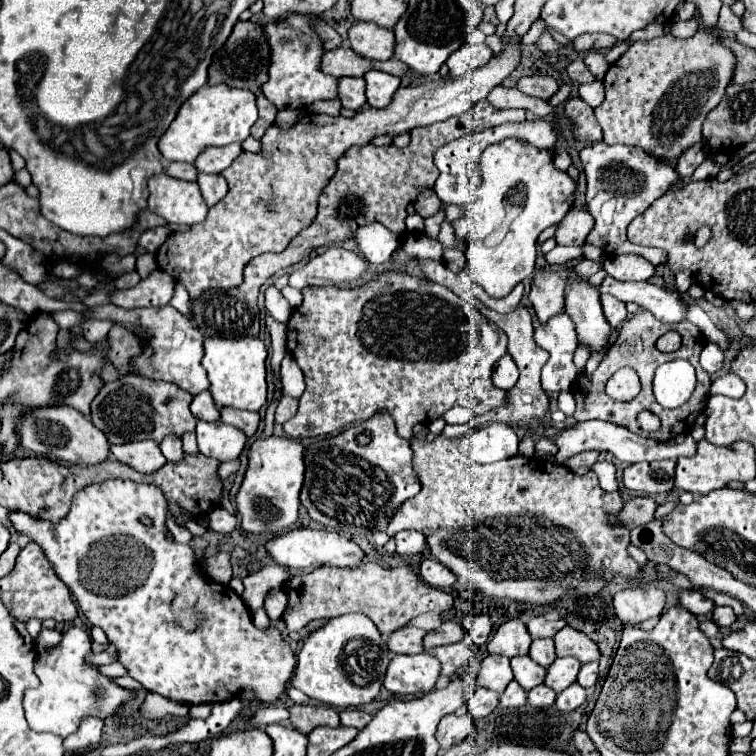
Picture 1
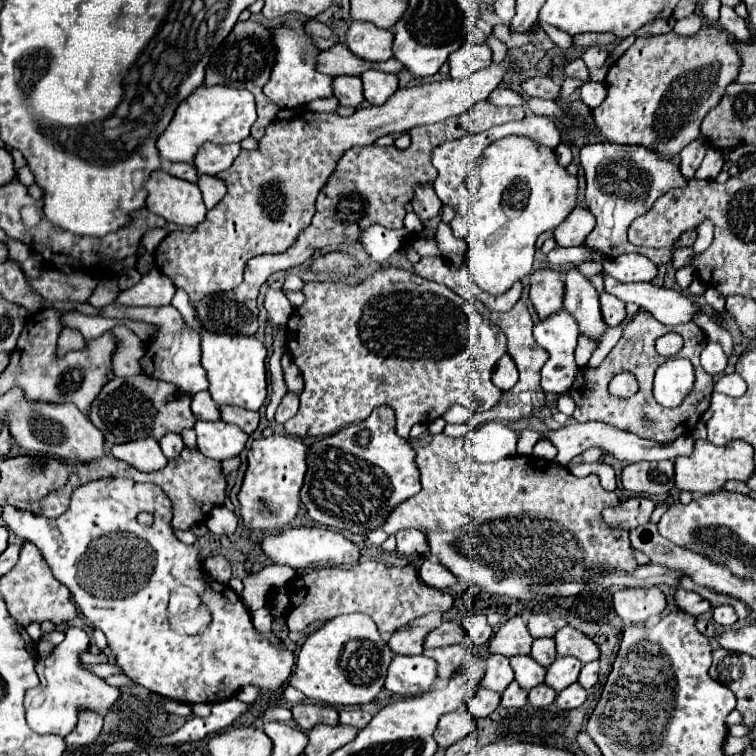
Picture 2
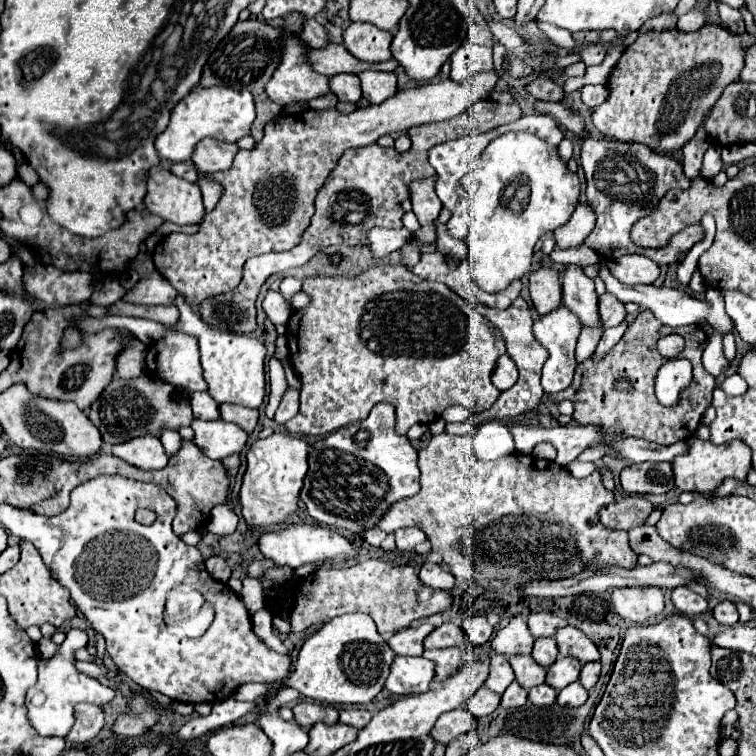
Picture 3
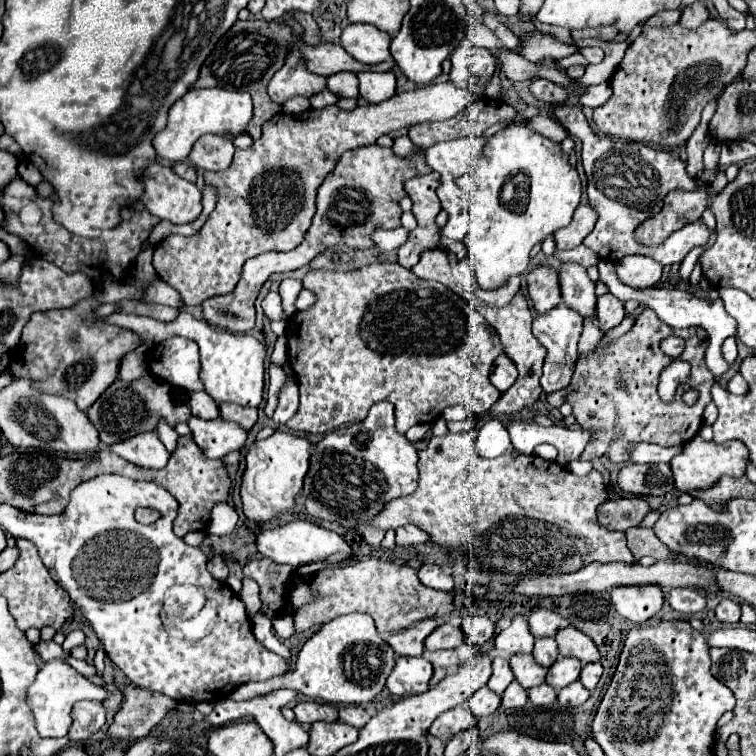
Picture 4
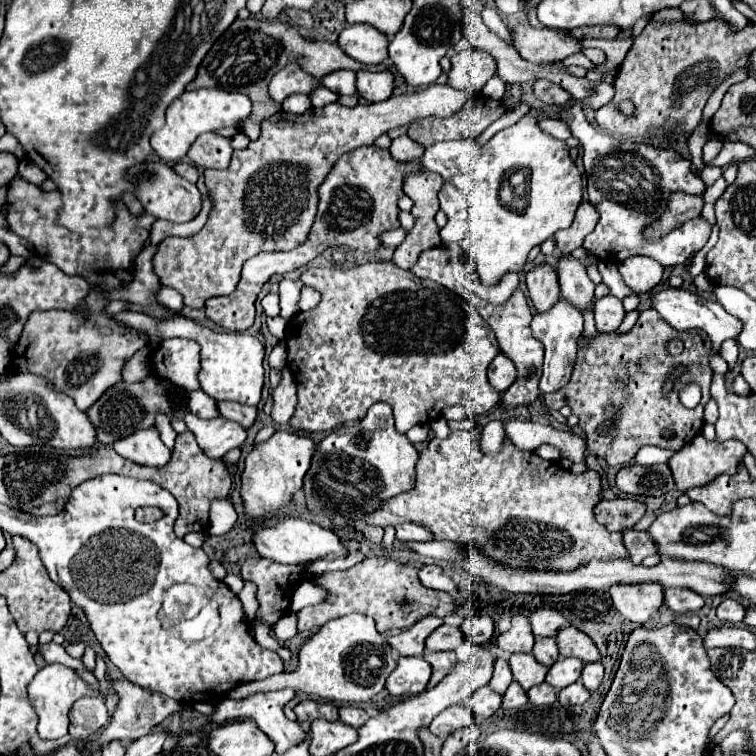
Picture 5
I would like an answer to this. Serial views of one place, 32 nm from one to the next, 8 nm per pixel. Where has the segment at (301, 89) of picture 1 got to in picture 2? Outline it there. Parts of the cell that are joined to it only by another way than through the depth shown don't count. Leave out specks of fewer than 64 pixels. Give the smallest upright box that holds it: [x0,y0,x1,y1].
[264,20,334,108]

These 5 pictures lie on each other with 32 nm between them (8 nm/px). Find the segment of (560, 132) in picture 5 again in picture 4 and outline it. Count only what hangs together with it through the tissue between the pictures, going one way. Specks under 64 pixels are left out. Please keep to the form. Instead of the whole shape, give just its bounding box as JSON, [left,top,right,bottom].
[528,116,568,142]

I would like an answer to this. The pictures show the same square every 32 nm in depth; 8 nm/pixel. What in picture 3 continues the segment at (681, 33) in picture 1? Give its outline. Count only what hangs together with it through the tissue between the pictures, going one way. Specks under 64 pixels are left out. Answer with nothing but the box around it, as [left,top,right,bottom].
[676,5,706,32]

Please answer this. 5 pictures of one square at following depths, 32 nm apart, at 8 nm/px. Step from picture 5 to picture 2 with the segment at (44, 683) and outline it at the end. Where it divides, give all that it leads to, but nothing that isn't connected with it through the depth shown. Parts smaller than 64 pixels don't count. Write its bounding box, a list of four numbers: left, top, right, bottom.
[26,628,120,736]

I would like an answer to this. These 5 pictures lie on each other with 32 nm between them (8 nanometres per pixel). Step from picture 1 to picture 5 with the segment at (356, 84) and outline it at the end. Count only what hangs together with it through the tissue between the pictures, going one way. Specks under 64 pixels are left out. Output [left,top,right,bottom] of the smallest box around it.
[320,70,356,94]

